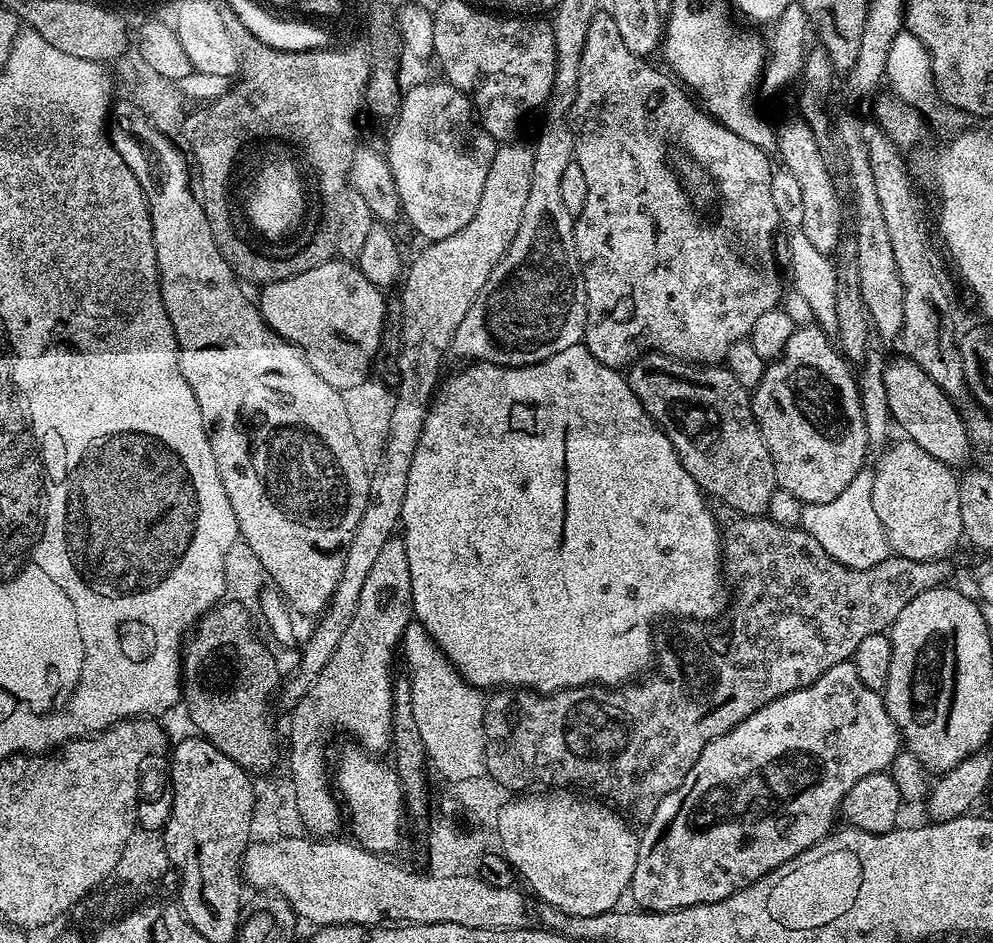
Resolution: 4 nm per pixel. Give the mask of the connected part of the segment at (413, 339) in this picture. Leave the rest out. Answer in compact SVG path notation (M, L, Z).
M504 142L492 156L492 161L487 161L486 186L482 186L482 202L478 202L478 210L474 210L474 218L445 240L429 243L416 256L416 261L406 268L406 275L402 280L404 289L400 292L400 312L404 317L400 320L400 353L396 356L396 372L400 375L400 385L395 385L394 391L400 400L408 396L408 400L420 400L420 408L429 408L434 393L437 391L436 371L444 360L444 355L449 355L454 338L454 330L466 318L466 310L474 306L474 298L486 286L494 266L510 250L510 242L514 242L514 234L518 234L518 226L522 223L522 210L526 206L526 197L530 195L530 174L534 174L532 165L532 149L526 143Z

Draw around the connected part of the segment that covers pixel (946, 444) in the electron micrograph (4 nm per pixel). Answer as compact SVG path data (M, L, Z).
M897 358L883 365L884 385L886 386L886 402L888 403L888 413L893 418L895 427L900 427L907 439L913 440L930 458L938 458L938 462L948 465L949 468L959 469L959 464L964 464L968 460L968 455L973 455L972 443L968 440L968 434L964 427L964 419L961 411L953 403L951 397L947 396L935 382L919 368L914 361L907 358Z

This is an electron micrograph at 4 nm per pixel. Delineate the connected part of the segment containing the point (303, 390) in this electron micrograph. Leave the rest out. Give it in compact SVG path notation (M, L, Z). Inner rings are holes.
M117 99L110 109L110 119L106 125L108 139L111 140L114 150L122 154L122 162L130 166L130 174L138 178L138 182L144 191L144 197L148 199L148 213L152 223L152 237L154 238L154 254L160 271L160 293L162 302L166 306L166 314L174 326L174 334L180 351L180 373L182 378L194 390L194 398L200 407L202 422L208 431L208 441L214 454L214 462L218 466L218 474L222 478L222 486L226 486L226 498L230 498L230 506L234 506L234 518L240 527L239 539L247 545L257 556L264 569L267 579L287 600L289 608L293 613L316 618L323 613L324 609L332 601L338 582L342 578L342 566L346 562L346 554L354 534L358 530L358 522L362 522L362 514L366 510L364 496L367 495L366 481L364 481L363 467L356 453L355 441L352 440L352 428L348 428L348 416L344 416L344 399L341 389L330 386L310 366L306 353L296 347L288 340L284 340L277 332L268 327L268 323L262 318L259 307L243 292L241 281L237 280L234 270L226 266L226 258L218 254L218 242L214 242L214 234L210 234L210 222L206 222L204 205L200 203L194 180L188 177L188 164L184 161L185 153L176 147L164 136L162 130L154 126L154 122L147 117L139 105L132 103L130 99ZM240 432L312 432L310 438L304 438L302 442L296 442L296 438L290 438L290 454L248 454L248 436L240 436Z

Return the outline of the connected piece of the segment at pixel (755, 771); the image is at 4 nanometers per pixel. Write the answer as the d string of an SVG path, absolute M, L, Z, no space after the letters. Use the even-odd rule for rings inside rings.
M851 660L842 662L838 666L830 666L822 678L818 678L810 686L794 690L766 706L762 706L750 718L738 722L726 734L710 741L702 750L698 762L694 762L692 769L684 776L684 781L662 802L658 802L658 810L650 818L647 825L639 833L640 845L638 846L638 862L634 866L634 874L630 885L630 900L637 909L646 912L673 912L679 908L689 908L699 904L709 904L725 900L748 888L754 882L758 882L764 876L769 876L795 860L798 854L802 854L807 848L813 848L821 843L833 831L832 823L836 820L836 811L840 803L848 800L848 791L862 778L866 778L875 772L884 772L891 769L894 758L902 750L900 729L890 718L890 714L884 705L884 697L879 692L870 690L862 678L858 678L858 670L852 665Z

